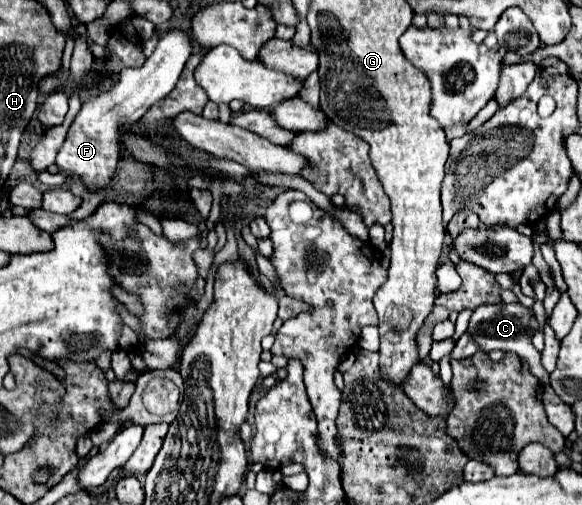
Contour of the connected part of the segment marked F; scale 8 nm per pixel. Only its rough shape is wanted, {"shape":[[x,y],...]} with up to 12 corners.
{"shape":[[183,31],[83,103],[57,167],[89,189],[113,177],[119,133],[177,85]]}

